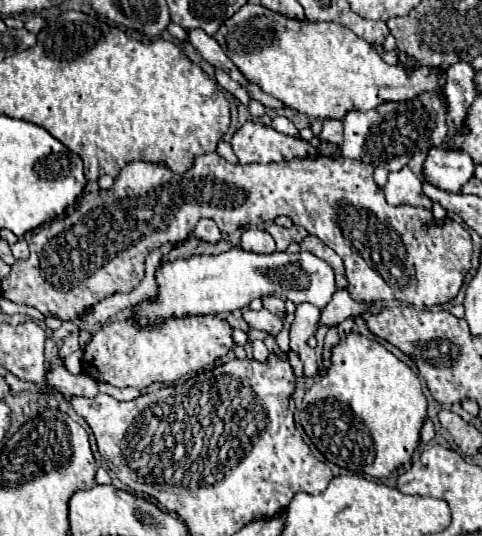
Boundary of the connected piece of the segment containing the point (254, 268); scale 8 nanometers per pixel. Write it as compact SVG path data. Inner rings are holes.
M239 246L223 254L195 254L191 258L163 262L155 270L155 284L157 294L153 298L141 300L131 316L133 324L139 328L155 328L171 318L243 310L251 300L265 296L277 296L295 304L309 302L317 308L323 308L337 288L333 268L309 252L255 254Z

